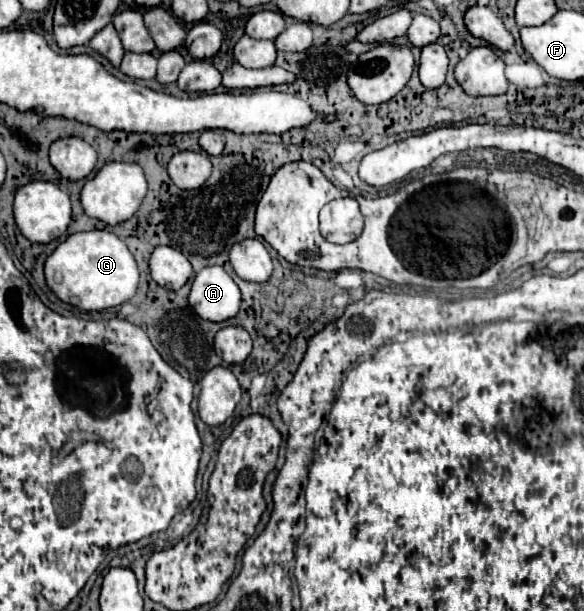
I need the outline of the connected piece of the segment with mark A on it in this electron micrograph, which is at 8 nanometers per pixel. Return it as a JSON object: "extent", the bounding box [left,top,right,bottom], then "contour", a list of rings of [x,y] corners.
{"extent":[189,266,241,322],"contour":[[[207,266],[195,274],[189,304],[203,320],[223,322],[239,312],[241,292],[221,266]]]}

